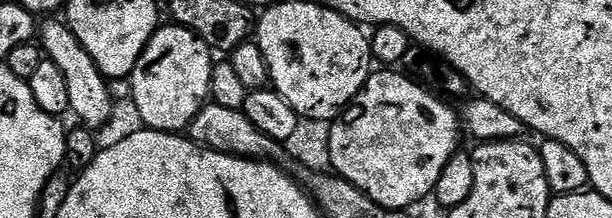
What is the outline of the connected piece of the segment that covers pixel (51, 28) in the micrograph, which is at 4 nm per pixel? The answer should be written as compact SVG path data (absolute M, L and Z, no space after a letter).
M47 19L42 22L37 37L41 42L41 48L46 60L57 63L57 68L65 74L65 84L69 87L70 112L76 113L84 126L92 131L99 130L110 117L115 107L115 101L111 95L108 78L93 63L89 51L81 47L77 35L73 35L70 25L63 19Z

